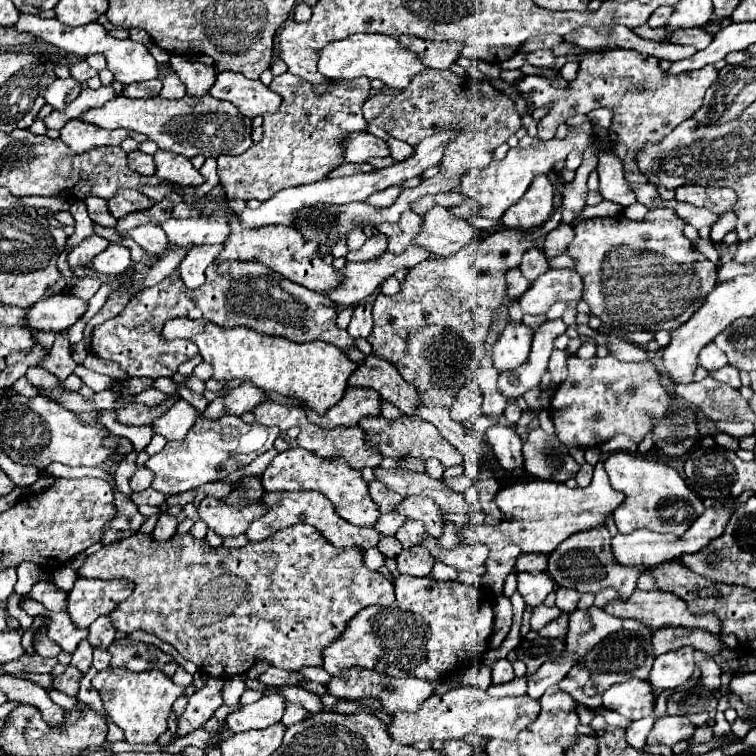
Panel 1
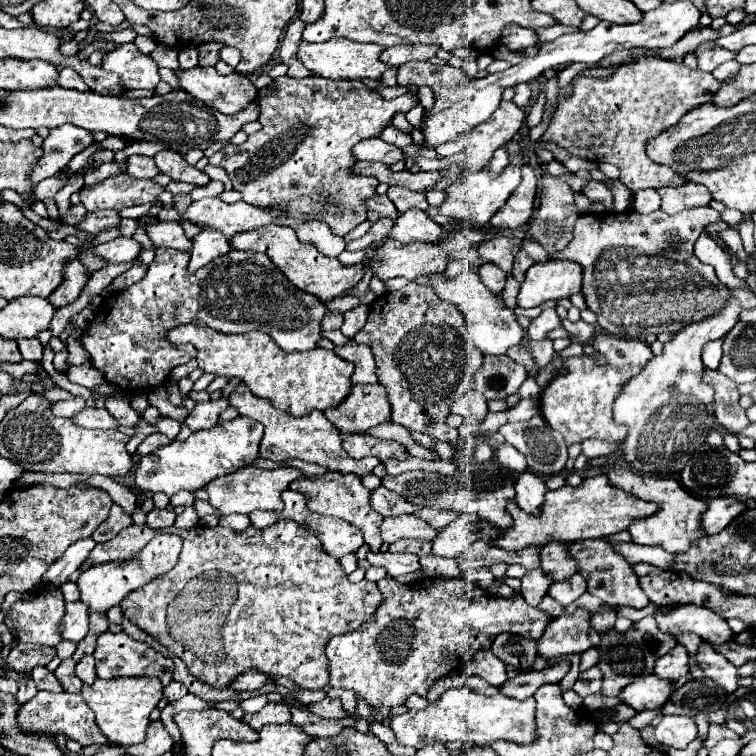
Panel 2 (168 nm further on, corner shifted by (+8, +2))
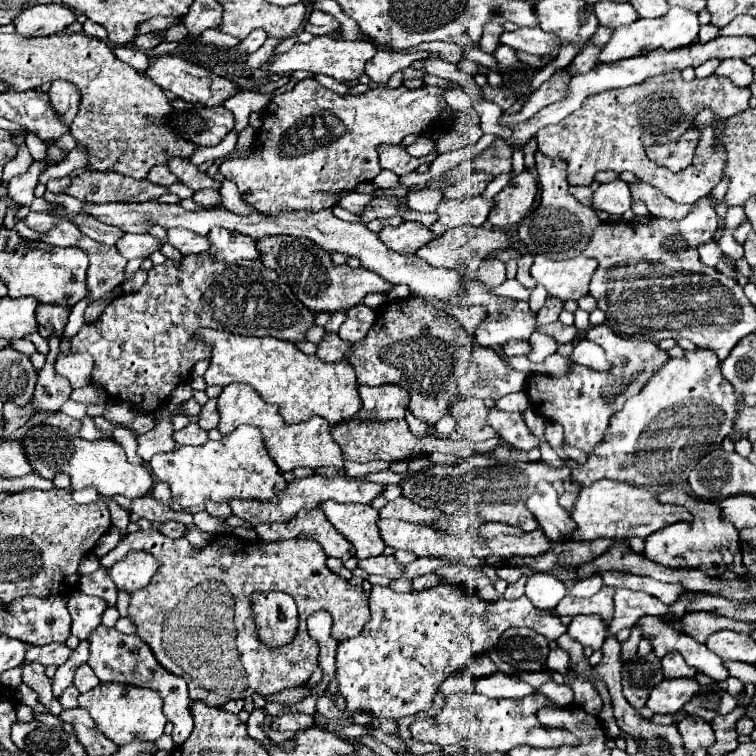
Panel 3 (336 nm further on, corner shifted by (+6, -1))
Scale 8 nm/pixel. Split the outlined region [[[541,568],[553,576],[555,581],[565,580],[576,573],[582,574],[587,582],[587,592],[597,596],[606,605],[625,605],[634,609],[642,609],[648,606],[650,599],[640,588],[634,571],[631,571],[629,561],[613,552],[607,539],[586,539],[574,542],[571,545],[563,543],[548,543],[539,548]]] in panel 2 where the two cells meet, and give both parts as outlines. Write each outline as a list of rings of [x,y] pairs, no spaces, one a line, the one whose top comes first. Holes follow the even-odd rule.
[[[586,539],[569,545],[569,555],[578,561],[579,574],[582,574],[587,582],[587,592],[597,596],[606,605],[625,605],[634,609],[642,609],[648,606],[650,599],[640,588],[634,571],[631,571],[629,561],[613,552],[607,539]]]
[[[548,543],[539,548],[541,568],[553,576],[555,581],[565,580],[579,573],[578,561],[569,555],[569,545],[563,543]]]

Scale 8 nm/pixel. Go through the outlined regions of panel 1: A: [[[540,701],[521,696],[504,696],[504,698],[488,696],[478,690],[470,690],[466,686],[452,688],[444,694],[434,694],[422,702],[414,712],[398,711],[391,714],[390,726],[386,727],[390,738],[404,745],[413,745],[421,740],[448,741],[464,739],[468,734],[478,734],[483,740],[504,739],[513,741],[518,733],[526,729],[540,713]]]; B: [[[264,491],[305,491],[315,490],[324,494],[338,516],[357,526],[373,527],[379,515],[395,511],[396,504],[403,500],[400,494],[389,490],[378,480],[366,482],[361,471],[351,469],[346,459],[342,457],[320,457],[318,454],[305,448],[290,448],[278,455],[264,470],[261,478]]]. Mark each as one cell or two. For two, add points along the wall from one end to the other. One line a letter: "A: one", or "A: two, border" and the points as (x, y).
A: one
B: two, border (368, 483), (368, 495), (380, 514)

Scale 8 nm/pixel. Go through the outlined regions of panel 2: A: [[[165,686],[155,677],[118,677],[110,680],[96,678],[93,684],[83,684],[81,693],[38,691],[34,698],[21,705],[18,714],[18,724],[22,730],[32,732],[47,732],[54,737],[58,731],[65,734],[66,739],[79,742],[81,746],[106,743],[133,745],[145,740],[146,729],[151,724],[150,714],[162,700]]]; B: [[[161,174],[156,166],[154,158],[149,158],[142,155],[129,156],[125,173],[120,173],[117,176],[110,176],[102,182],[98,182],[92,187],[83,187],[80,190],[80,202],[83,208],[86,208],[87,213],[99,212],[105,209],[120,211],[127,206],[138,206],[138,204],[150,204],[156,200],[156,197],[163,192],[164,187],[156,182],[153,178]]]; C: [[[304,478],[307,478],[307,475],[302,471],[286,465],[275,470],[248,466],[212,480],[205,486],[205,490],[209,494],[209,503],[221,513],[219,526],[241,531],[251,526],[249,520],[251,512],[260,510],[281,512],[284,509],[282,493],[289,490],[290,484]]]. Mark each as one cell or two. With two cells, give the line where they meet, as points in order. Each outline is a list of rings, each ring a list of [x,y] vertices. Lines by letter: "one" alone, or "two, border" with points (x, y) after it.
A: two, border (81, 693), (81, 698), (94, 714), (95, 724), (108, 742)
B: two, border (125, 173), (133, 177), (152, 179)
C: two, border (248, 515), (232, 513), (221, 516)

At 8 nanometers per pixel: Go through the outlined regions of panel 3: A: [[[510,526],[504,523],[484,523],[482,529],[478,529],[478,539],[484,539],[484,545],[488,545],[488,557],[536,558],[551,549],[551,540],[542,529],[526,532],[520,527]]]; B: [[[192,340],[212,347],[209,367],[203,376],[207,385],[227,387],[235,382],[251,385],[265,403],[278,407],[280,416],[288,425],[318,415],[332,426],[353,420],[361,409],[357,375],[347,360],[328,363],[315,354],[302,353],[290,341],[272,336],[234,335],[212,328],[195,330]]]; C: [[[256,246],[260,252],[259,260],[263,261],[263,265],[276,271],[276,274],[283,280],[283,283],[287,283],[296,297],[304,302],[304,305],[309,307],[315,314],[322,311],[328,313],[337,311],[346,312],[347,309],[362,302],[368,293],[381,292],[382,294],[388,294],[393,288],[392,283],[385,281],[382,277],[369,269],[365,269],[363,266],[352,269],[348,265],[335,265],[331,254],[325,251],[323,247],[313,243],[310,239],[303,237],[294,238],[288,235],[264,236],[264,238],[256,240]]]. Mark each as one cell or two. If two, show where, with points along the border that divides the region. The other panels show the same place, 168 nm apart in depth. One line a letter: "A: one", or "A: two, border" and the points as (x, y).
A: one
B: one
C: one

